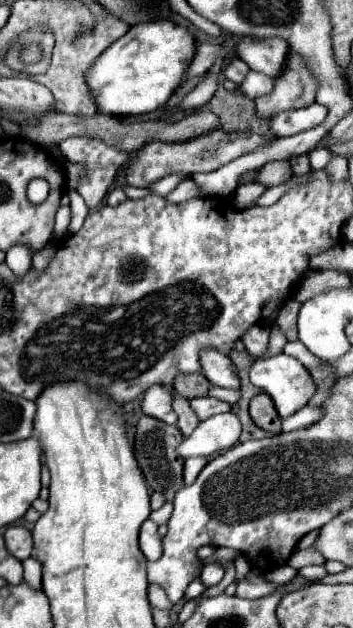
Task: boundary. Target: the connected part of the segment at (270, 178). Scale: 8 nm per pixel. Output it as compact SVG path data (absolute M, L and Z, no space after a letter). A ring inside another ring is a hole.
M269 162L269 164L265 164L259 172L257 172L257 176L255 176L255 180L257 182L261 182L261 184L265 184L267 188L271 188L271 186L279 186L279 184L283 184L285 180L289 180L291 178L291 164L289 162Z

